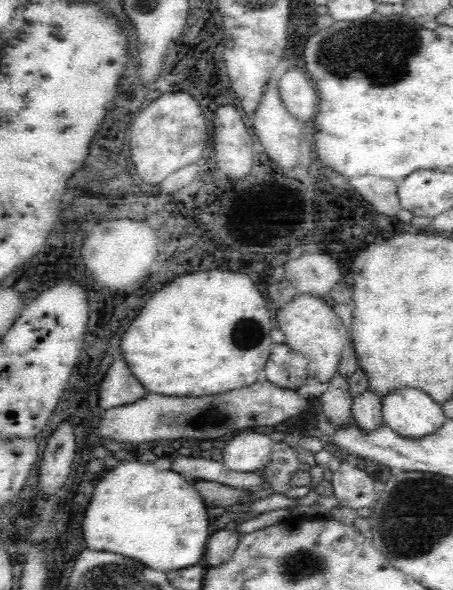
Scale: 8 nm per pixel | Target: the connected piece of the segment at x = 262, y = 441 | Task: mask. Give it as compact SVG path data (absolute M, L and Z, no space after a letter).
M241 433L225 443L222 460L227 469L236 472L253 472L271 461L274 442L267 433Z

